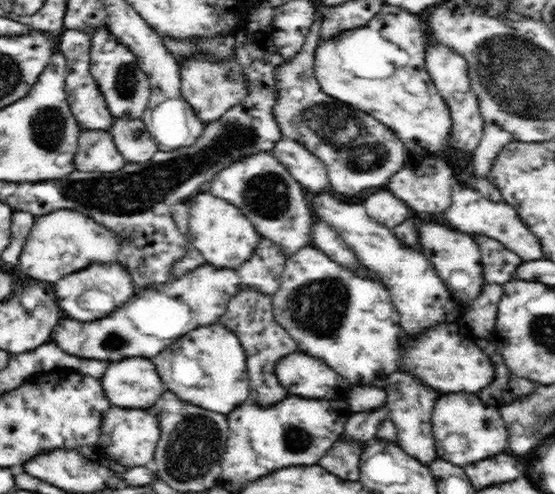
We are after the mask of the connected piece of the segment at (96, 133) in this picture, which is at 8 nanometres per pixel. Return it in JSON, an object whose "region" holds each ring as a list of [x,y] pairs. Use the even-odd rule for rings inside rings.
{"region":[[[82,129],[78,139],[78,153],[74,157],[76,169],[98,172],[113,172],[119,170],[126,163],[122,154],[118,151],[112,134],[109,130]]]}

